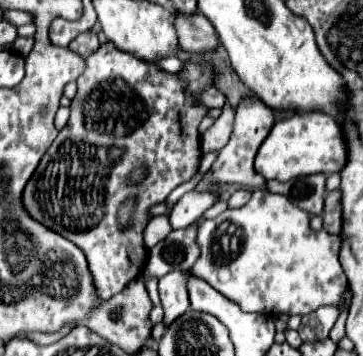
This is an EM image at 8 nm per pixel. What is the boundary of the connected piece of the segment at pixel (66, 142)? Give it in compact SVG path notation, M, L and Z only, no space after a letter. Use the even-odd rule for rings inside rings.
M111 41L101 43L99 49L85 59L85 71L77 79L79 89L71 101L69 123L59 131L57 139L51 143L35 173L27 181L21 203L31 219L61 233L83 249L101 299L109 299L111 295L123 291L143 273L147 263L143 231L151 221L149 209L165 201L175 187L197 175L201 165L201 143L197 141L199 123L209 113L209 107L199 101L199 95L215 83L215 77L217 75L209 63L195 61L185 61L179 75L167 73L157 65L135 59L131 53L117 49ZM139 167L145 167L147 175L143 181L131 183L129 177ZM131 193L139 195L133 227L129 233L119 233L115 227L117 207Z

